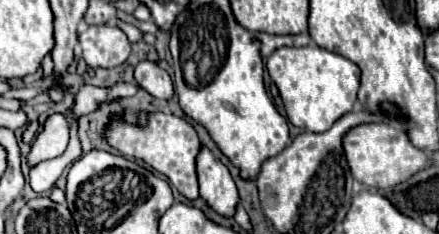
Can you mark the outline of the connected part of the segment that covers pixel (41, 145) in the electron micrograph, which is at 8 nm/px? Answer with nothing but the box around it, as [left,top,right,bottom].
[27,114,69,166]

